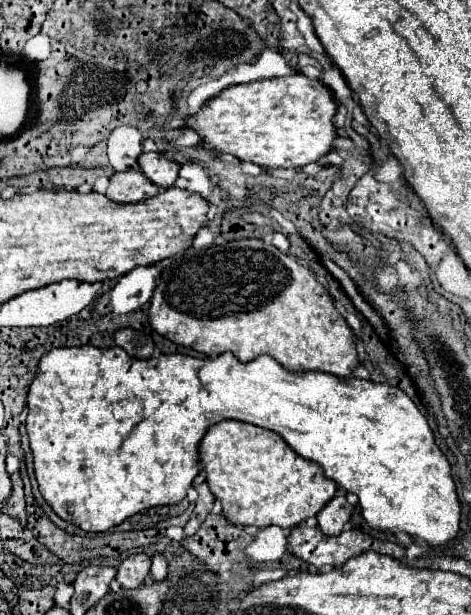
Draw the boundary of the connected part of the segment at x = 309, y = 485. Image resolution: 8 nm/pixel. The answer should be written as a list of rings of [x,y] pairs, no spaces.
[[[221,420],[219,424],[213,424],[213,428],[207,430],[199,444],[199,458],[207,474],[205,482],[211,494],[221,502],[223,514],[231,524],[257,528],[275,524],[281,528],[293,528],[299,522],[315,516],[335,496],[337,490],[337,484],[333,480],[327,480],[319,466],[309,460],[303,460],[297,452],[289,448],[289,444],[281,436],[239,420]]]

